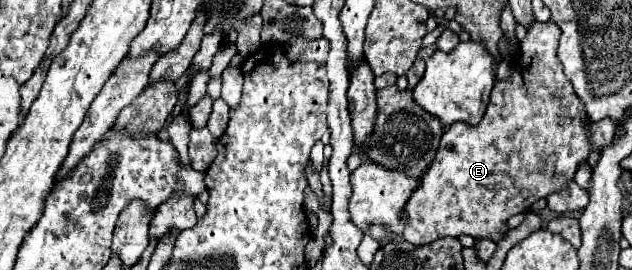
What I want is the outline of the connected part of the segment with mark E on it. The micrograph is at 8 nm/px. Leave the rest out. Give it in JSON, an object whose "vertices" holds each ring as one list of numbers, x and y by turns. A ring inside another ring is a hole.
{"vertices":[[554,21,534,23,532,29,528,29,526,39,520,41,520,55,516,59,512,77,494,85,490,105,478,127,454,123,444,131,434,163,424,173,418,191,414,191,402,209,406,211,406,227,402,237,408,243,420,247,440,237,458,237,462,233,476,239,500,241,508,231,506,221,512,215,522,213,526,207,532,207,534,201,550,195,552,191,566,187,566,183,574,179,578,163,586,161,592,149,600,151,606,143,610,143,616,131,614,123,610,119,604,119,602,123,590,123,582,113,584,103,576,99,578,95,562,73,562,63,556,57,560,33,562,31]]}

